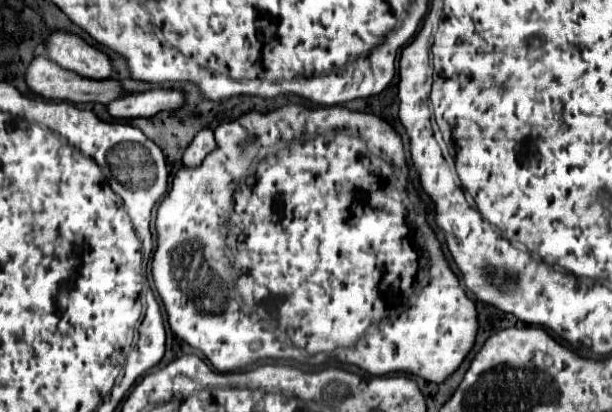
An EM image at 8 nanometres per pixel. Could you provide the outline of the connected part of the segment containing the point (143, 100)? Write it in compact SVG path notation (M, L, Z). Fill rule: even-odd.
M147 90L133 92L127 96L119 96L107 104L107 112L113 118L133 120L133 118L149 118L161 110L175 110L183 104L183 94L177 90Z

